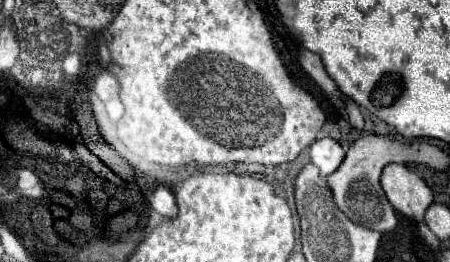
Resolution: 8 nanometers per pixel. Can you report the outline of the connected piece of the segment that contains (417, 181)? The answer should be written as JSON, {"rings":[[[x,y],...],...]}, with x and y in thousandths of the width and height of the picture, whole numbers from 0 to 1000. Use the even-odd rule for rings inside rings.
{"rings":[[[891,626],[856,634],[847,664],[847,710],[869,786],[922,847],[940,840],[953,779],[962,771],[962,733],[940,679]]]}

